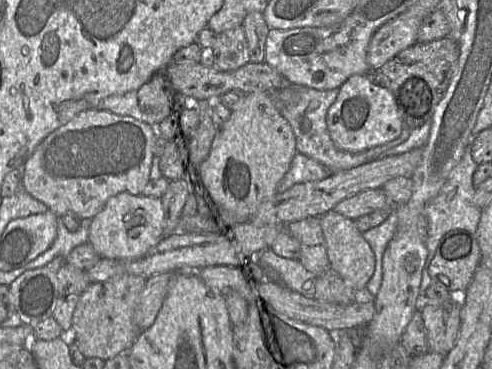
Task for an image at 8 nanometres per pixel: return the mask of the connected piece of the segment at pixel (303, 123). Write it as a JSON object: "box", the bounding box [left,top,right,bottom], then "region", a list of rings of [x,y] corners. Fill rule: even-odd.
{"box":[271,82,430,173],"region":[[[288,82],[285,87],[275,91],[271,95],[276,103],[276,107],[288,120],[294,131],[298,153],[326,166],[332,173],[349,170],[359,165],[368,164],[388,156],[402,155],[413,149],[421,149],[427,142],[430,132],[429,124],[411,129],[409,137],[403,143],[393,147],[379,146],[355,154],[338,149],[330,136],[327,125],[328,110],[335,102],[338,93],[339,89],[317,90]]]}

